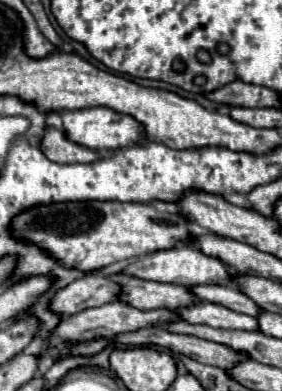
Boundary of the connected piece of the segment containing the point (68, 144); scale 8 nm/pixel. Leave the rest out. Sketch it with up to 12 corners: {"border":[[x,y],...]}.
{"border":[[49,127],[43,153],[55,163],[93,163],[105,157]]}

